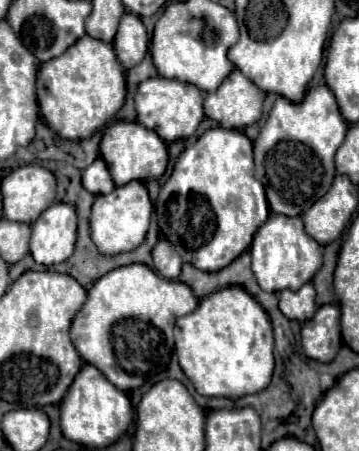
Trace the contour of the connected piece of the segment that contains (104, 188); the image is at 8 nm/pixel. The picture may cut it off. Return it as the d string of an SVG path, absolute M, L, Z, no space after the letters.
M97 158L91 166L83 170L83 188L91 190L93 194L109 194L115 188L115 182L111 182L111 174L107 170L107 164Z

